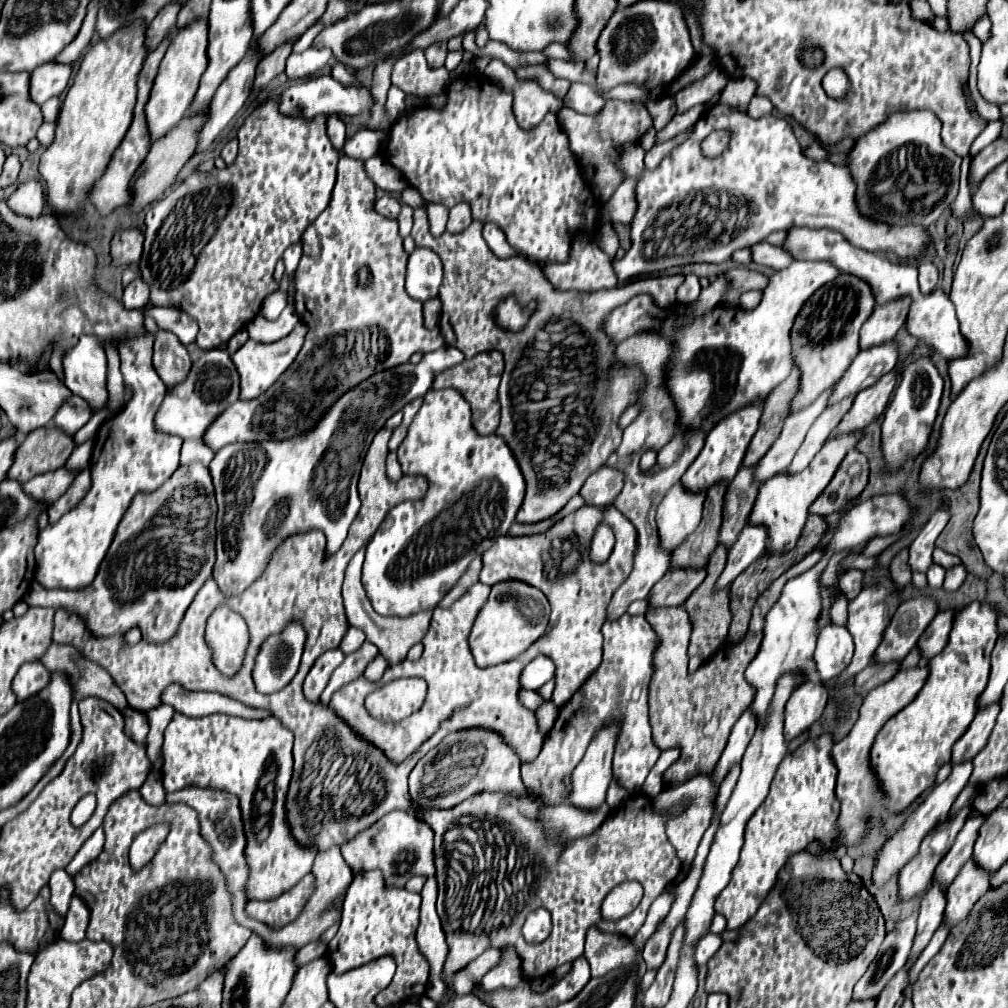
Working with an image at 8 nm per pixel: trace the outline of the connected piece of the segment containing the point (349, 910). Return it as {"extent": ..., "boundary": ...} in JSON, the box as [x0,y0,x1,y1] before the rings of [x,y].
{"extent":[331,871,429,1007],"boundary":[[[379,871],[355,875],[353,885],[349,887],[349,891],[345,895],[343,919],[341,919],[337,935],[331,939],[331,967],[336,974],[343,975],[345,971],[349,971],[353,967],[361,967],[363,963],[369,963],[371,959],[377,959],[381,955],[387,955],[387,953],[395,955],[397,973],[395,973],[391,985],[385,987],[385,991],[381,991],[375,997],[375,1003],[381,1007],[397,1003],[409,995],[421,995],[425,991],[425,985],[429,979],[429,963],[427,963],[425,955],[421,955],[421,951],[417,947],[417,939],[415,939],[417,927],[419,927],[420,902],[420,894],[407,893],[405,889],[385,889],[383,875]]]}

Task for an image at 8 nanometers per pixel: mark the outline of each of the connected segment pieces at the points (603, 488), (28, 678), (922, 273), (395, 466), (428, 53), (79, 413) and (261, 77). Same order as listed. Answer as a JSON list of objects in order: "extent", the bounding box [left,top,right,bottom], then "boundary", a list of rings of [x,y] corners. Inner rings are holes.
[{"extent":[579,467,623,505],"boundary":[[[601,467],[601,471],[589,475],[579,495],[585,499],[587,505],[611,505],[621,487],[623,487],[623,473],[609,467]]]},{"extent":[13,661,51,699],"boundary":[[[33,661],[33,663],[25,663],[15,679],[13,679],[13,691],[17,693],[17,699],[29,699],[31,695],[37,695],[37,691],[41,691],[43,687],[47,687],[51,683],[51,671],[41,663],[41,661]]]},{"extent":[919,263,939,293],"boundary":[[[923,263],[919,265],[919,285],[923,293],[929,293],[937,287],[939,281],[939,269],[933,263]]]},{"extent":[387,452,401,481],"boundary":[[[389,452],[387,455],[387,477],[393,481],[401,479],[401,465],[397,463],[396,452]]]},{"extent":[425,43,447,69],"boundary":[[[433,43],[425,49],[425,57],[427,57],[427,63],[431,65],[431,69],[441,67],[441,63],[445,61],[445,55],[447,55],[447,43]]]},{"extent":[53,395,91,435],"boundary":[[[71,395],[53,417],[53,423],[61,427],[67,435],[75,435],[91,417],[91,407],[85,399]]]},{"extent":[255,43,293,89],"boundary":[[[293,43],[281,45],[281,47],[277,47],[271,55],[265,55],[265,57],[259,61],[259,65],[257,65],[257,75],[255,75],[255,87],[257,87],[257,89],[267,87],[279,73],[285,71],[285,61],[287,61],[287,57],[291,55],[291,47],[293,47]]]}]

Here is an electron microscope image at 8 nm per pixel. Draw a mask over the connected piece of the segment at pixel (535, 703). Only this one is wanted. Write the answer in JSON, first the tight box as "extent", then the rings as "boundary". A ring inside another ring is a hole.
{"extent":[519,689,543,711],"boundary":[[[521,689],[519,699],[521,699],[521,705],[527,707],[529,711],[535,711],[543,703],[543,699],[535,691],[527,691],[527,689]]]}

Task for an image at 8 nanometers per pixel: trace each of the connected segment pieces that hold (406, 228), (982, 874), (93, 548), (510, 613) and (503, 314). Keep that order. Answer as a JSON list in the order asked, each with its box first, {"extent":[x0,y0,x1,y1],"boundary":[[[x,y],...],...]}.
[{"extent":[397,205,413,237],"boundary":[[[401,205],[401,213],[399,213],[399,217],[397,217],[397,221],[399,221],[399,233],[403,235],[403,237],[407,237],[409,235],[409,231],[411,231],[411,225],[413,225],[413,209],[409,207],[409,205]]]},{"extent":[943,859,989,929],"boundary":[[[971,859],[965,863],[965,867],[959,871],[957,879],[949,885],[947,889],[947,907],[943,913],[943,921],[949,923],[949,929],[955,927],[957,923],[961,923],[969,911],[973,909],[973,905],[977,903],[977,899],[981,899],[981,895],[985,895],[985,891],[989,889],[989,873],[979,869]]]},{"extent":[35,333,183,591],"boundary":[[[151,333],[121,343],[121,373],[125,385],[131,389],[131,399],[97,431],[93,455],[89,461],[91,489],[87,491],[87,495],[57,523],[39,531],[35,545],[35,579],[45,589],[77,591],[87,587],[95,579],[99,563],[103,561],[115,537],[117,525],[129,509],[133,497],[137,493],[157,491],[179,467],[179,451],[183,439],[157,431],[155,427],[155,415],[165,399],[167,387],[165,383],[161,383],[157,371],[153,371],[151,353]]]},{"extent":[469,581,549,667],"boundary":[[[501,581],[491,587],[489,599],[473,624],[469,645],[479,667],[491,667],[519,657],[533,641],[537,641],[549,623],[549,601],[545,595],[525,581]]]},{"extent":[497,297,533,331],"boundary":[[[507,297],[499,307],[497,307],[497,323],[501,323],[501,327],[507,327],[511,331],[519,331],[525,327],[529,315],[531,315],[533,307],[521,307],[513,297]]]}]

